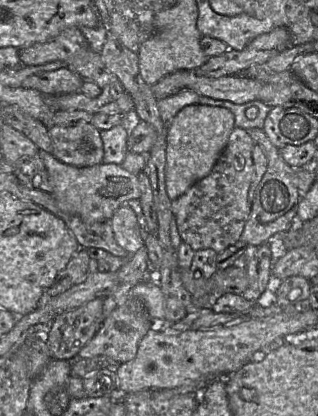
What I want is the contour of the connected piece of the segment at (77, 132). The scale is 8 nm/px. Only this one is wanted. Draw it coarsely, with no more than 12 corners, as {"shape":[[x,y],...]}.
{"shape":[[91,122],[49,128],[52,154],[76,167],[103,163]]}

